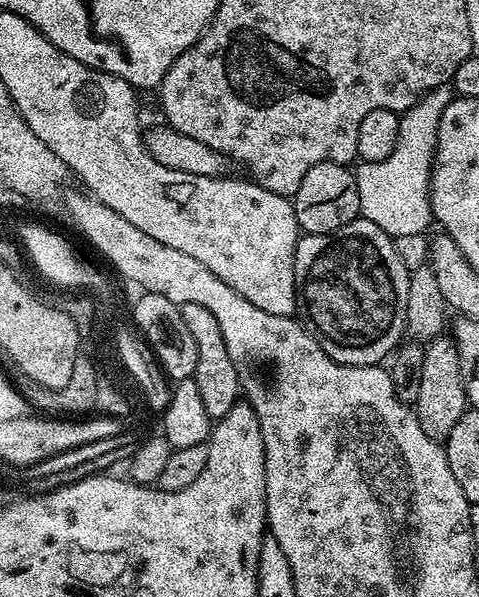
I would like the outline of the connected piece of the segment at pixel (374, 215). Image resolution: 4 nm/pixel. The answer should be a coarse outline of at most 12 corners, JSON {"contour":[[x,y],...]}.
{"contour":[[451,85],[400,115],[355,167],[360,217],[393,240],[433,225],[428,188]]}

